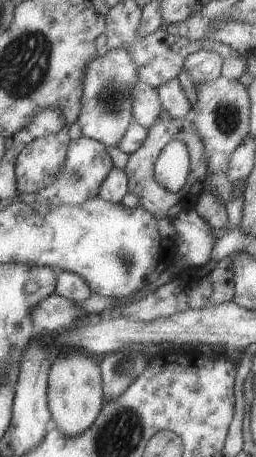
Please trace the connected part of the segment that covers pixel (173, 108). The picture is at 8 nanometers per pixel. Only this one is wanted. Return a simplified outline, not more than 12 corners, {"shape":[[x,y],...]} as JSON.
{"shape":[[179,77],[156,90],[163,116],[189,117],[192,105]]}

